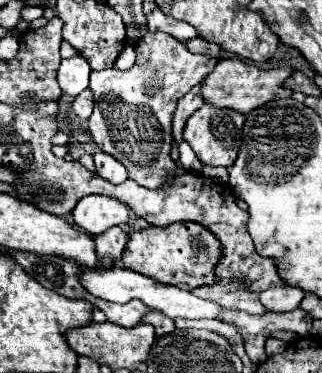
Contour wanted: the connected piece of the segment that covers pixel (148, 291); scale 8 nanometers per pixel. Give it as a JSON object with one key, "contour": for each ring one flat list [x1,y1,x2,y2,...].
{"contour":[[114,267,114,269,82,269,82,283,86,285,86,289,106,301,112,303,124,303,130,299,140,299,144,305,148,305,150,309,158,309,162,311,166,317,176,319,176,317,184,317,184,319,216,319,222,315,222,307,214,301,208,299,200,299,196,297,192,291,184,291,166,283,158,283,142,273,136,273,132,269,124,269,124,267]]}

